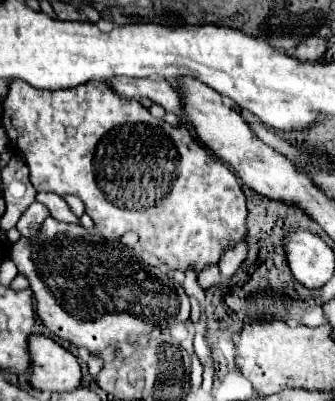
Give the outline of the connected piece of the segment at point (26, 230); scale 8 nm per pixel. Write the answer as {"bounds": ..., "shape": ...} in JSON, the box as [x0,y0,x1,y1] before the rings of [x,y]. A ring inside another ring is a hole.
{"bounds":[16,201,48,237],"shape":[[[34,201],[34,203],[22,213],[16,229],[18,229],[24,237],[32,237],[32,235],[36,235],[38,227],[42,225],[42,221],[44,221],[46,217],[48,217],[48,209],[46,209],[42,203]]]}

